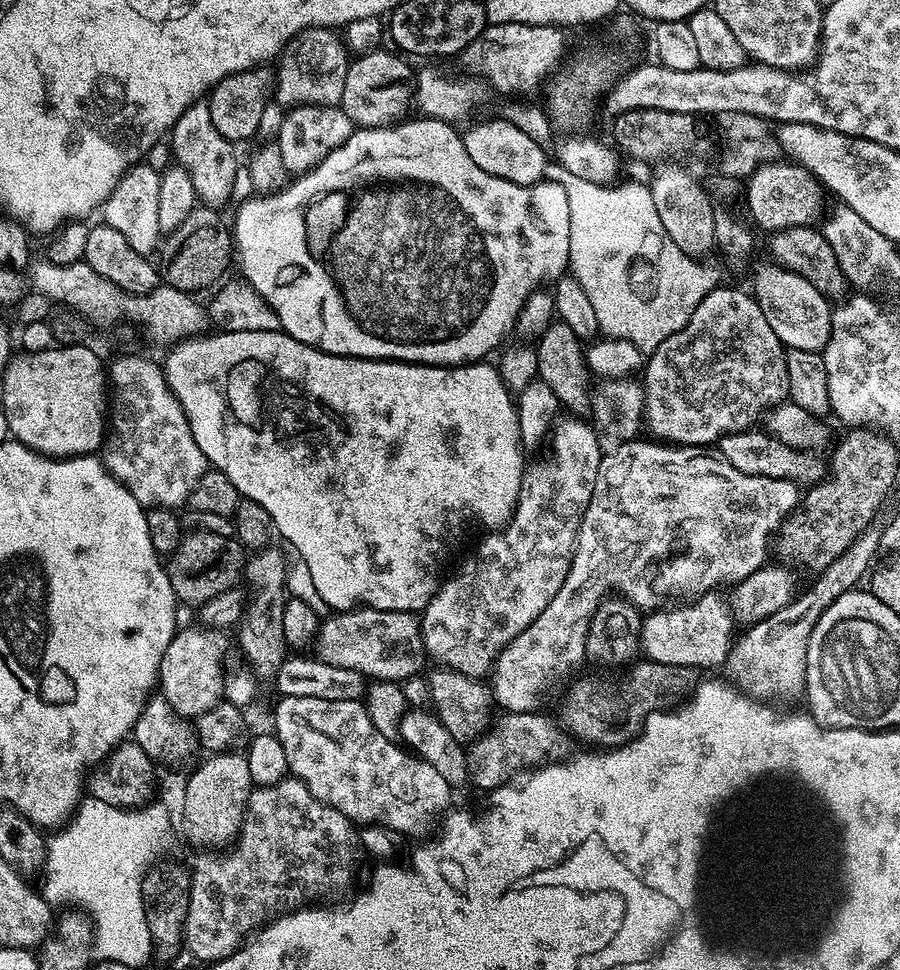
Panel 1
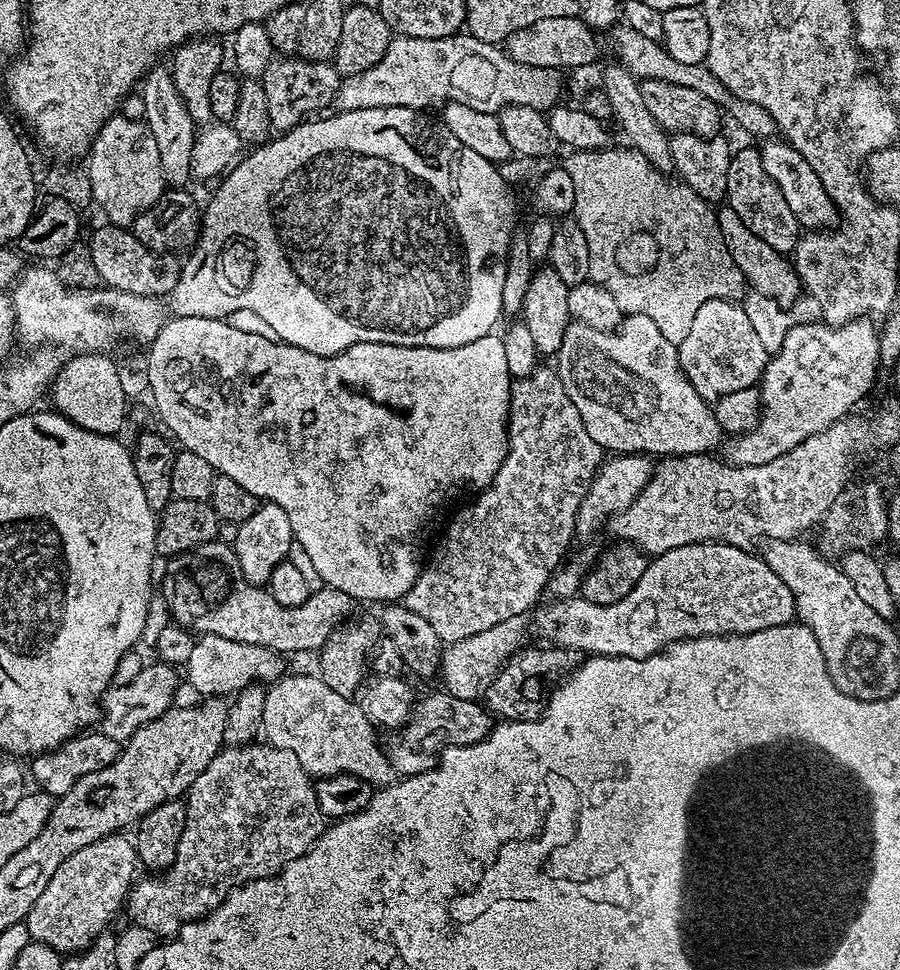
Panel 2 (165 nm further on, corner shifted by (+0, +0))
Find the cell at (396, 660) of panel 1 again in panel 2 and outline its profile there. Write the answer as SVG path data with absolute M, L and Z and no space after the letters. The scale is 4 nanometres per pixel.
M217 538L197 548L189 548L167 561L164 600L173 616L171 619L196 634L222 635L235 642L270 648L279 654L319 653L333 629L341 623L340 604L348 604L349 596L342 594L342 590L324 586L319 591L309 591L302 606L282 606L274 602L271 591L248 584L239 569L233 545L222 541Z

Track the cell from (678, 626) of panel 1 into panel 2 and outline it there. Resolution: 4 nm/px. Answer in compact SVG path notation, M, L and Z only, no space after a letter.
M704 541L692 543L686 546L675 547L674 550L657 553L648 563L646 570L639 576L638 582L616 603L598 604L590 602L583 596L563 597L552 600L550 604L539 605L534 611L534 624L539 632L555 647L579 650L583 655L597 655L610 657L638 658L653 656L658 651L663 651L670 644L680 643L683 640L692 640L704 636L744 636L746 633L757 633L758 630L770 629L772 626L780 626L793 623L796 616L796 603L790 588L782 582L782 578L772 570L763 557L750 554L747 549L738 548L732 544L718 543L716 541Z

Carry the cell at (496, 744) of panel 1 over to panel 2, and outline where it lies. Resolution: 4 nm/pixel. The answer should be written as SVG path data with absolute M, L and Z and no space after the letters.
M439 691L424 698L419 697L410 707L409 716L399 732L389 735L391 737L388 744L386 740L389 760L399 775L406 776L411 773L410 762L414 758L412 744L416 743L418 739L426 738L430 734L445 732L451 745L470 745L484 739L493 727L494 722L490 712L479 701L462 699L447 691Z

